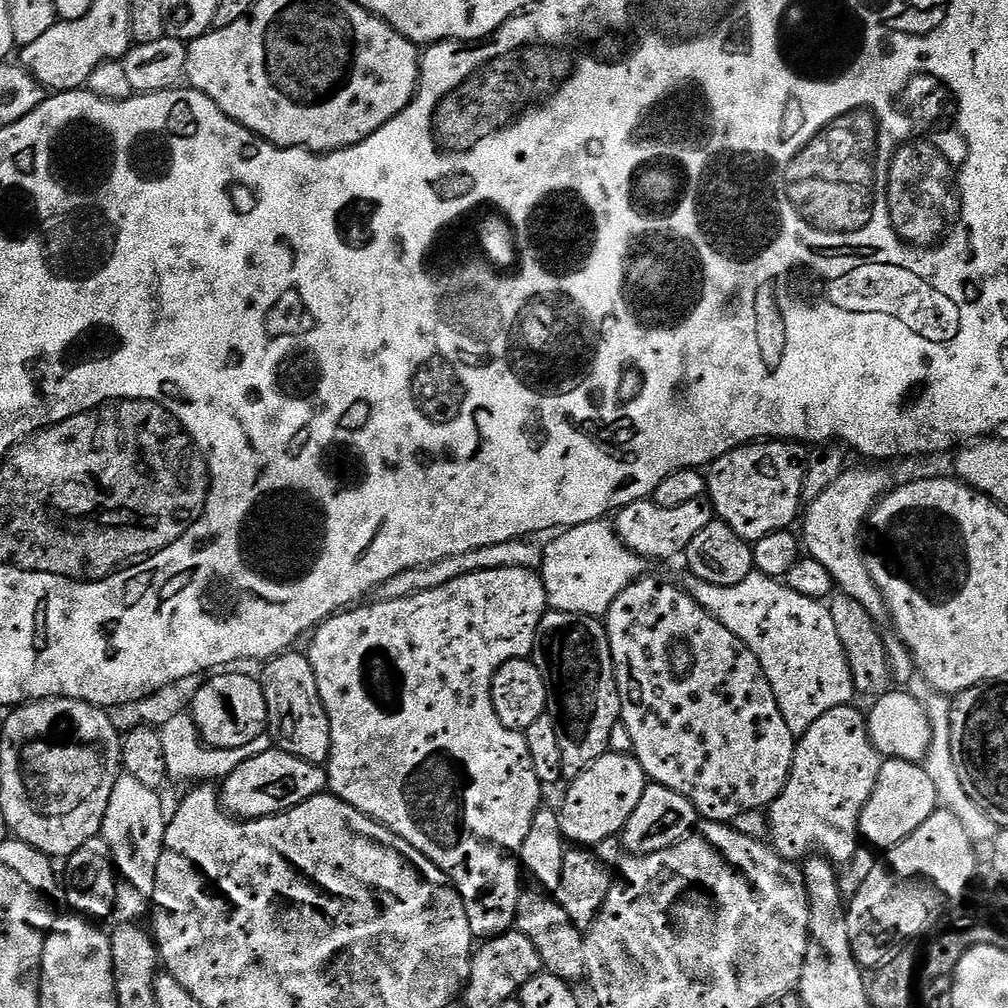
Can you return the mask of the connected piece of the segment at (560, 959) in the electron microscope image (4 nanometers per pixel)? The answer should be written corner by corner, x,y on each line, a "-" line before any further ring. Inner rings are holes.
521,891
516,911
515,931
526,934
526,938
534,942
544,962
544,967
550,974
569,982
583,981
588,975
585,933
580,932
578,926
574,926
574,922
570,922
570,914
562,910
562,906
555,898
543,891
535,891

